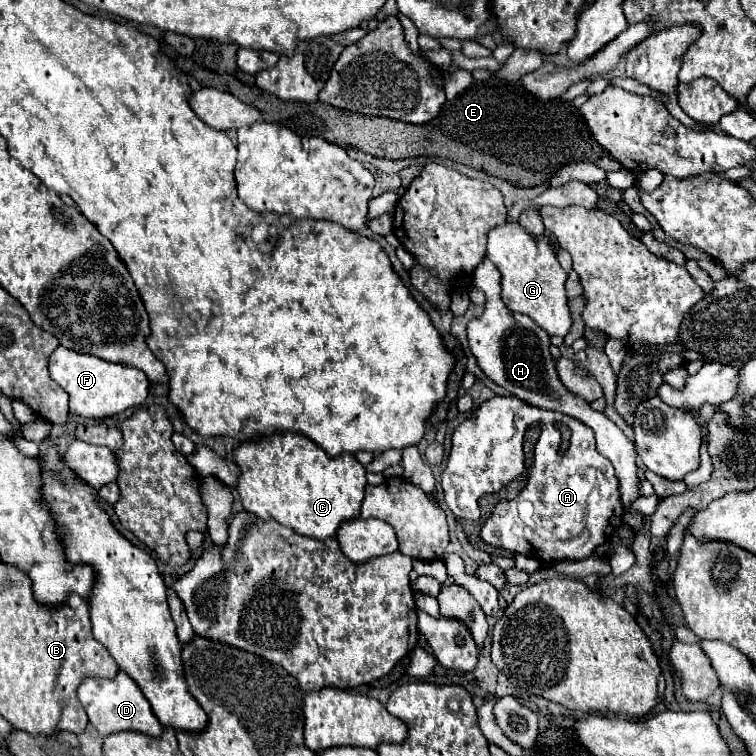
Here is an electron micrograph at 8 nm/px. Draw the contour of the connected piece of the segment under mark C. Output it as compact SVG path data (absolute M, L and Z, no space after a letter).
M272 433L242 441L234 447L234 463L240 469L236 491L246 511L262 519L276 519L296 533L312 539L334 537L338 525L360 515L366 489L366 469L354 455L328 457L314 441L298 433Z

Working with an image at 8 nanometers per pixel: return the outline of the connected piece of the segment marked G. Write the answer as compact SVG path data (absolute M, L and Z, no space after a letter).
M506 221L488 233L486 257L502 273L502 299L508 309L532 317L548 335L564 337L570 331L572 319L564 291L566 271L560 267L554 243L542 235L530 235L518 221Z

